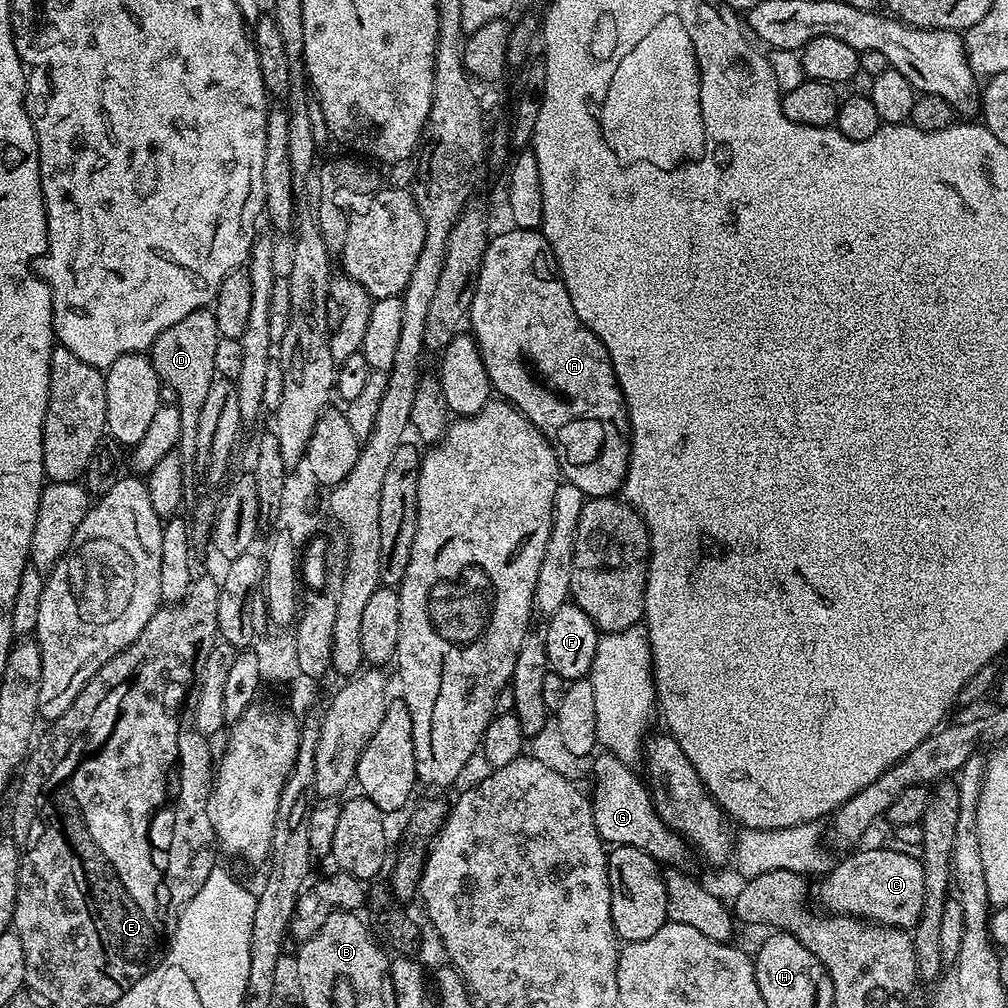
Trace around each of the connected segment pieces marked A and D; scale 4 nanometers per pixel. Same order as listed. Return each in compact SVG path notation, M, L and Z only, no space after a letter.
M511 231L504 232L501 236L493 235L488 241L488 249L480 267L480 275L476 277L476 293L468 311L467 323L470 325L470 335L476 339L476 345L482 354L482 362L486 366L493 389L508 403L516 407L527 420L534 422L534 426L538 426L540 433L552 443L560 463L561 477L567 483L578 486L578 490L582 490L585 497L588 498L619 493L623 489L624 476L628 472L630 433L628 431L628 409L624 406L624 395L620 389L618 378L614 374L610 354L606 350L606 346L602 346L600 339L585 326L582 318L578 318L578 314L574 314L574 302L570 302L570 294L566 290L563 280L560 279L560 268L556 265L556 255L552 253L552 247L549 246L543 231Z
M211 307L199 308L182 322L174 322L174 326L166 326L162 334L152 343L150 355L152 365L158 374L163 387L174 390L176 395L175 408L182 418L182 430L180 431L180 443L178 451L185 462L197 459L198 450L198 422L202 413L202 406L209 397L211 384L216 380L216 367L214 366L214 354L221 339L218 330L218 322L214 318Z

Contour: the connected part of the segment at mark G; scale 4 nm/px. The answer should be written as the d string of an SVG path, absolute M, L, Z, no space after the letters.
M600 754L592 768L596 785L592 792L590 791L590 799L594 826L601 840L608 846L634 846L650 854L664 866L686 859L689 849L685 841L670 826L666 826L666 822L662 822L652 804L652 793L648 791L645 781L641 777L639 780L632 771L633 769L619 758L607 754Z

